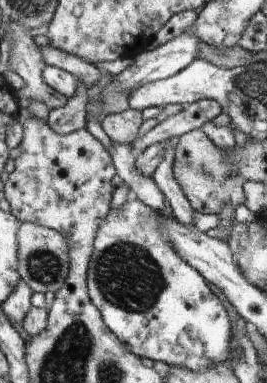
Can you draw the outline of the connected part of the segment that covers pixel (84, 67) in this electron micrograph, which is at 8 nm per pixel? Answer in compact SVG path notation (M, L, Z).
M50 45L41 47L44 61L48 66L56 66L69 71L72 75L84 82L88 89L103 77L102 69L98 69L93 63L80 59L78 56L53 48Z

